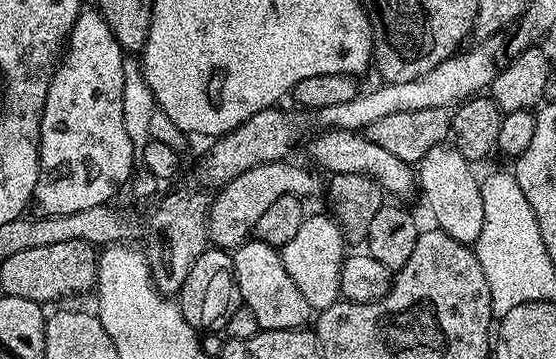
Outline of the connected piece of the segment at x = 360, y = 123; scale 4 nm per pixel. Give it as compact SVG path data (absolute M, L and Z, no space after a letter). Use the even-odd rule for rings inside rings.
M501 37L484 38L476 45L478 46L470 51L467 49L436 64L432 72L424 72L424 76L416 80L378 84L375 90L370 90L367 94L366 91L360 92L356 97L346 98L340 104L317 107L313 111L314 122L318 128L327 130L365 132L372 124L376 124L376 120L381 120L383 116L392 116L395 112L420 112L424 108L444 110L457 107L466 99L481 95L490 87L503 61L504 42Z

